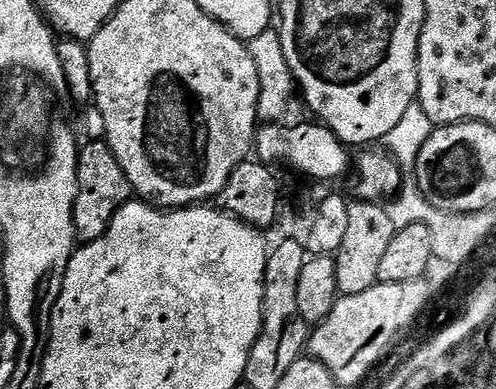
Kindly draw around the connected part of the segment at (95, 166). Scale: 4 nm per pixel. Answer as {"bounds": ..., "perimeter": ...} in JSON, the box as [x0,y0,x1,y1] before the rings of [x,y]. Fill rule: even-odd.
{"bounds":[73,139,133,245],"perimeter":[[[98,139],[84,143],[79,150],[77,202],[73,210],[73,226],[75,239],[80,245],[101,238],[101,234],[109,230],[117,210],[121,210],[121,206],[125,206],[133,196],[129,178],[125,178],[125,170],[121,170],[121,162],[117,162],[106,139]]]}

